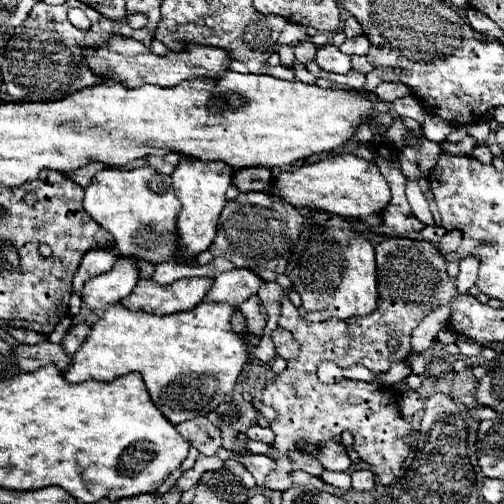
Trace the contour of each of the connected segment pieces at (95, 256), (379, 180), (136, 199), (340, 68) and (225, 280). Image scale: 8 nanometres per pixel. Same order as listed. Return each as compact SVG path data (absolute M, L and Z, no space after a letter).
M113 248L87 250L81 264L79 264L79 270L77 270L75 278L73 278L73 290L77 294L81 294L81 288L89 278L109 272L109 268L113 268L115 262L117 262L117 254L115 254Z
M353 154L335 156L329 160L299 166L293 170L283 170L275 178L271 192L281 196L283 200L287 200L289 204L293 204L297 208L317 208L317 210L333 212L333 214L339 214L345 218L381 214L391 200L389 184L385 182L385 178L377 170L377 166L373 162L367 162L365 158L359 158Z
M149 166L135 170L105 168L97 172L93 182L85 188L83 208L113 236L115 250L119 250L119 254L135 256L151 264L179 258L181 244L177 234L177 216L181 202L175 196L169 176Z
M325 44L319 48L317 56L315 56L317 64L327 70L327 72L335 72L335 74L347 74L353 66L351 66L351 56L343 54L337 46L333 44Z
M233 268L229 272L219 274L213 280L213 286L207 292L205 300L209 300L209 302L227 302L227 304L239 306L243 300L247 300L249 296L257 294L261 282L263 280L251 270Z

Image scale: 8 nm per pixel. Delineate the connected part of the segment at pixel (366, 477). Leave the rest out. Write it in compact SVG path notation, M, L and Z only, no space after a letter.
M359 470L359 472L351 472L353 478L353 488L363 492L363 490L371 490L375 486L375 474L371 470Z

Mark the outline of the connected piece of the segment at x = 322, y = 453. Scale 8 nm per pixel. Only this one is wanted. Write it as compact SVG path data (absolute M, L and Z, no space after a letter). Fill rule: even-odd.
M337 440L323 442L317 458L325 466L325 470L345 472L351 468L351 458L347 454L347 448L343 446L343 442L337 442Z

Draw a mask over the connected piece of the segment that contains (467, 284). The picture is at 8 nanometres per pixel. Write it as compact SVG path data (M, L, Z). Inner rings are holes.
M475 254L465 256L459 262L459 276L457 276L457 290L459 292L467 292L475 284L477 274L479 274L479 264L481 264L481 260Z

